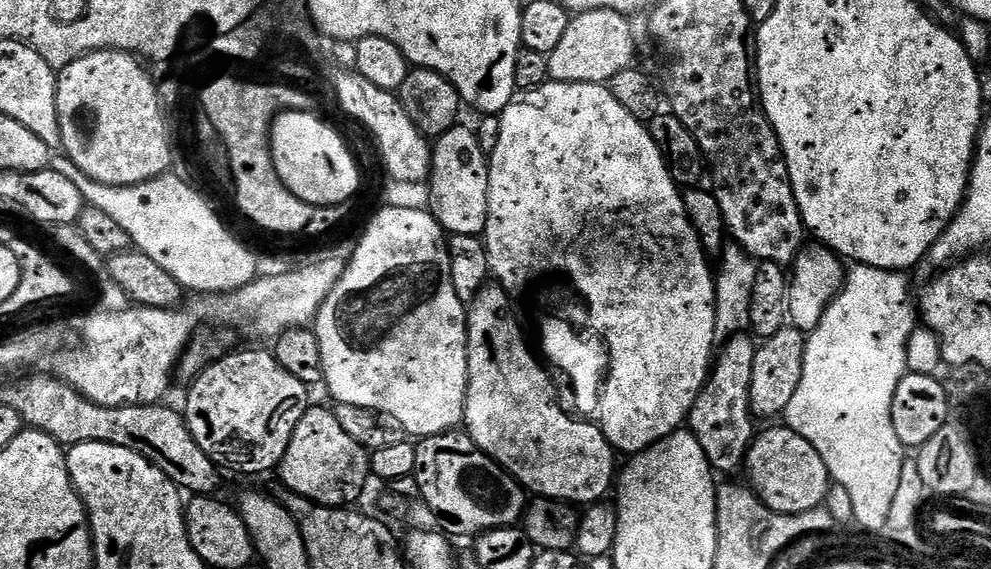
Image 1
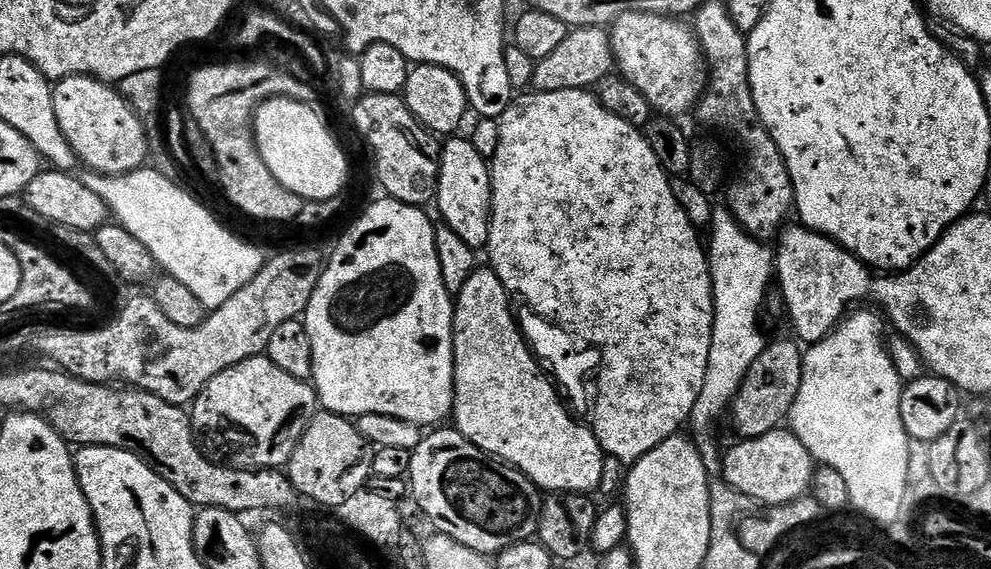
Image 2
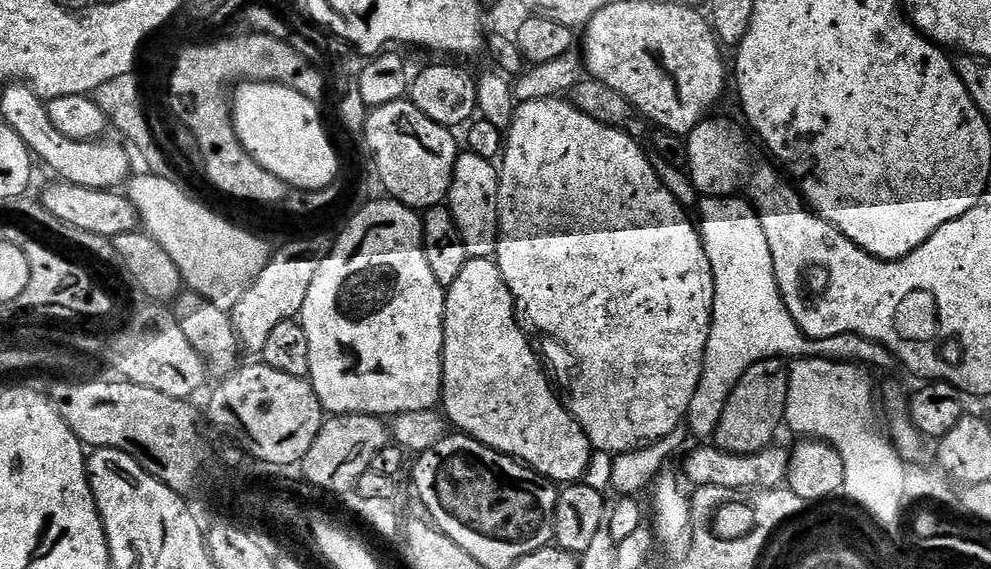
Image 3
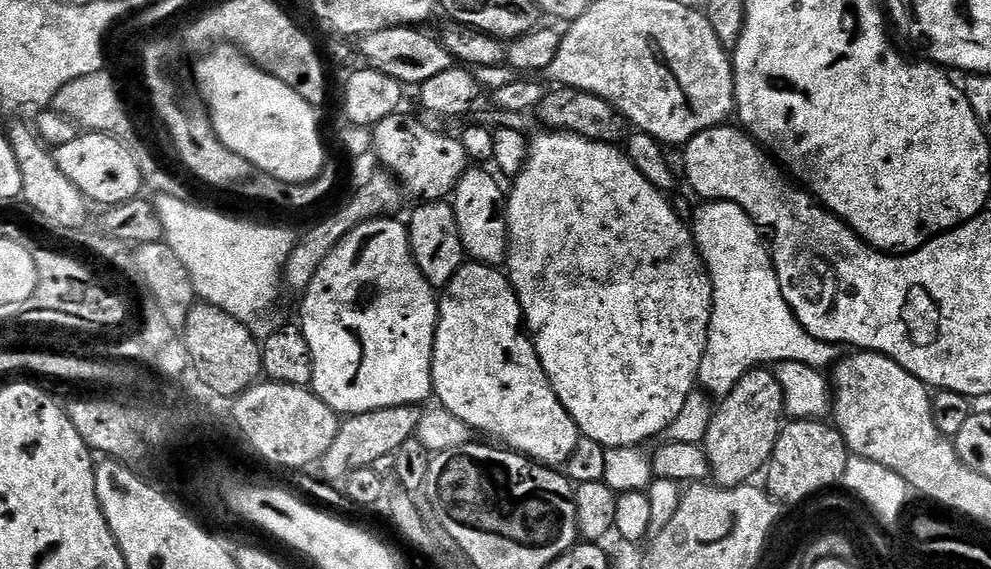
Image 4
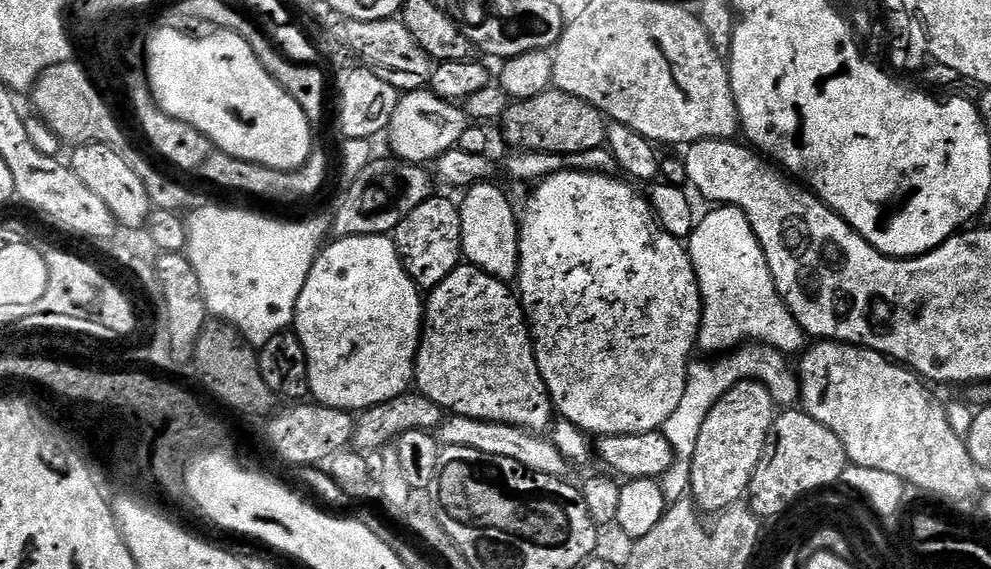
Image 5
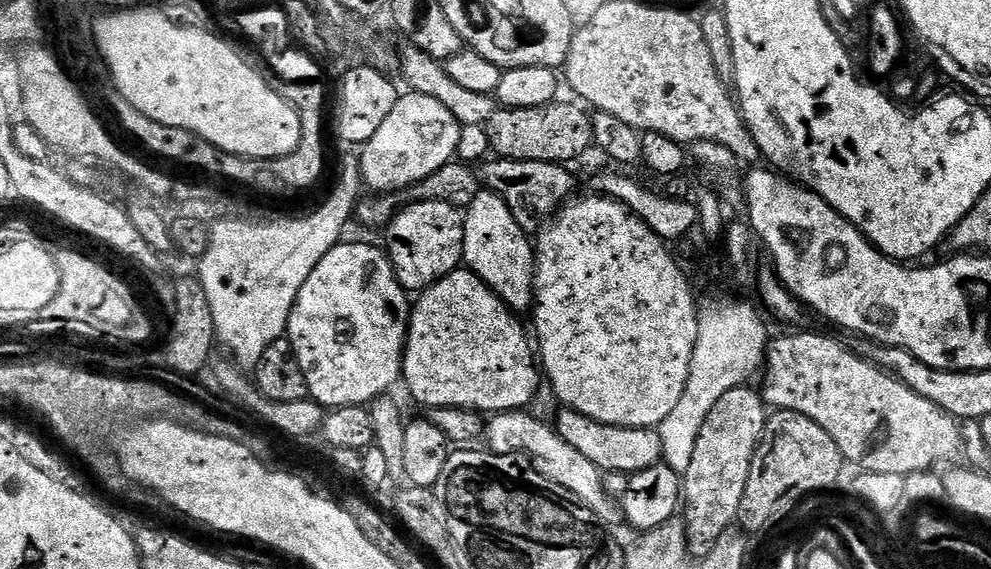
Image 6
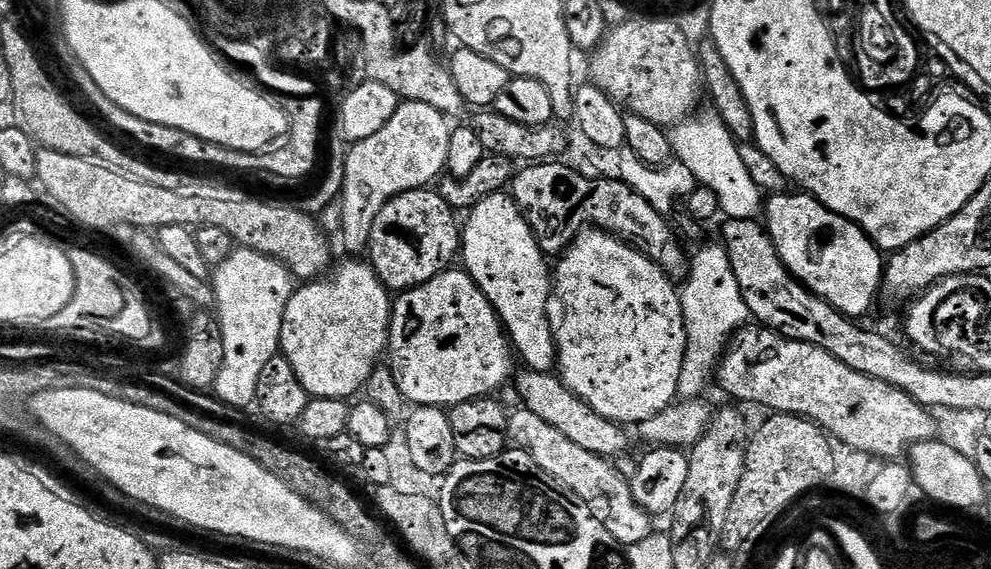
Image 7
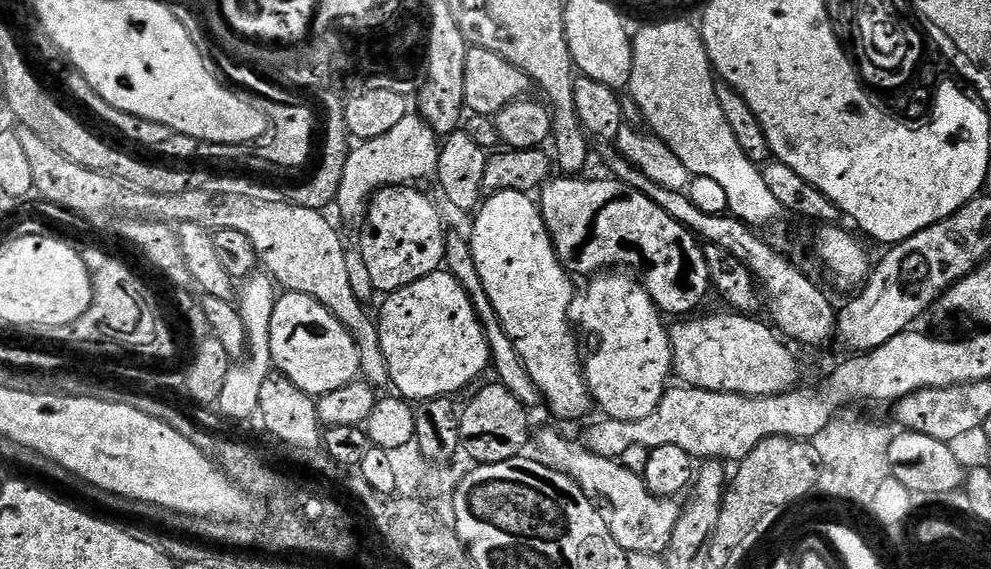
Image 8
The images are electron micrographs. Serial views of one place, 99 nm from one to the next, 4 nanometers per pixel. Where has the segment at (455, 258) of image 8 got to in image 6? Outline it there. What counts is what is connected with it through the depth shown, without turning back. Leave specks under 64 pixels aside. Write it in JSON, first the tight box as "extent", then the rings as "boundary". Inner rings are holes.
{"extent":[554,407,664,474],"boundary":[[[561,407],[559,411],[556,420],[554,419],[556,433],[569,446],[574,446],[574,450],[578,450],[588,461],[594,462],[594,466],[599,468],[601,473],[618,471],[631,474],[661,463],[664,447],[656,428],[610,426],[586,418],[586,414],[578,414],[573,408]]]}

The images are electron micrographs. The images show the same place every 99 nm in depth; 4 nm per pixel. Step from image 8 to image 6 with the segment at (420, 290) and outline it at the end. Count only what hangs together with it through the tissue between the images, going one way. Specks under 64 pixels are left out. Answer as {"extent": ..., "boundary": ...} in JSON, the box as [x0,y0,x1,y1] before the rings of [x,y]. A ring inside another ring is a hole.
{"extent":[402,266,542,414],"boundary":[[[461,266],[455,272],[446,274],[446,278],[437,280],[423,292],[415,297],[414,303],[410,308],[408,317],[408,341],[404,344],[404,371],[402,373],[403,383],[408,383],[408,392],[417,400],[418,403],[424,404],[425,409],[430,408],[471,408],[472,411],[481,414],[495,414],[498,412],[519,412],[529,407],[528,403],[536,396],[536,391],[542,384],[542,376],[538,371],[538,360],[534,355],[534,344],[530,339],[530,332],[524,329],[524,324],[519,315],[508,307],[506,302],[482,278],[467,267]]]}

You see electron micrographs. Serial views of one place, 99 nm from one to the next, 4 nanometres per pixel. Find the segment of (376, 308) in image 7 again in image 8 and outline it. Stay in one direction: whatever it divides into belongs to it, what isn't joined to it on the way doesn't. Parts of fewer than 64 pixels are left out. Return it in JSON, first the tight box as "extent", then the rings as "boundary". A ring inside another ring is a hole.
{"extent":[270,292,360,398],"boundary":[[[284,292],[277,299],[270,318],[270,354],[273,369],[313,398],[330,394],[330,390],[338,390],[338,386],[346,386],[360,376],[354,338],[322,302],[306,294]]]}

